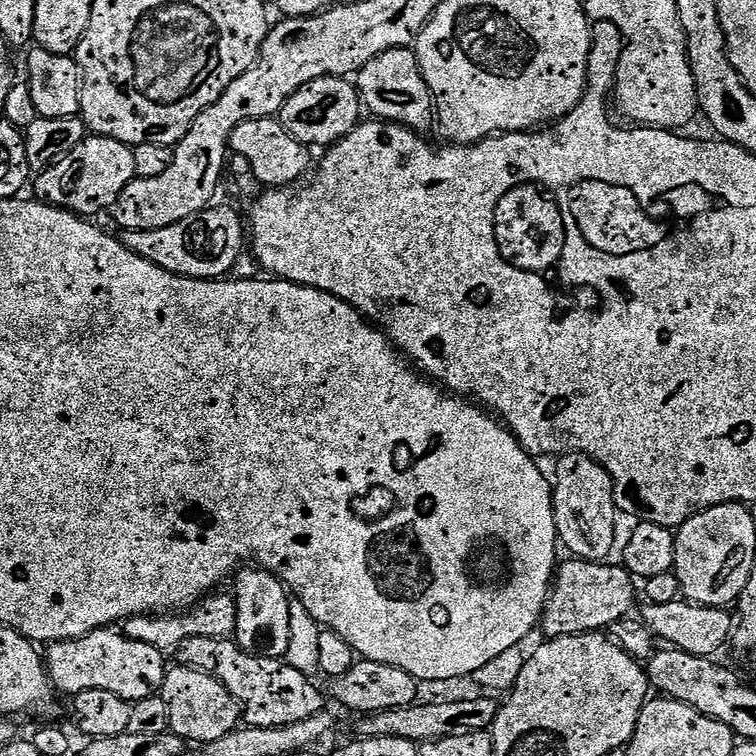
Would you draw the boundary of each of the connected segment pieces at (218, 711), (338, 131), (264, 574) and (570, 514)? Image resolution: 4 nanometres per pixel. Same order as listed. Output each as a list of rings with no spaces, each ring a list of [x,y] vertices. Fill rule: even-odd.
[[[187,666],[169,667],[164,678],[162,695],[170,706],[170,732],[186,742],[197,740],[203,746],[233,732],[242,720],[242,709],[230,690],[216,676]]]
[[[323,76],[299,88],[284,104],[278,116],[284,128],[303,144],[331,146],[348,137],[361,123],[362,97],[359,87],[342,76]]]
[[[244,566],[235,573],[236,592],[236,631],[234,639],[242,650],[251,652],[253,656],[268,656],[272,660],[287,657],[292,642],[292,613],[294,605],[288,601],[289,589],[272,572],[259,566]]]
[[[570,452],[567,453],[559,459],[555,461],[556,464],[556,480],[554,476],[554,487],[552,490],[552,505],[554,506],[554,522],[556,523],[556,535],[558,537],[559,543],[561,545],[564,544],[566,547],[569,548],[571,555],[573,557],[579,558],[581,560],[591,560],[593,562],[604,562],[609,559],[608,556],[612,552],[612,547],[616,544],[616,516],[618,517],[618,509],[616,506],[616,484],[612,480],[612,475],[607,472],[606,469],[604,469],[603,466],[601,466],[600,463],[597,462],[597,460],[592,460],[590,457],[588,457],[586,454],[582,454],[581,452]]]

